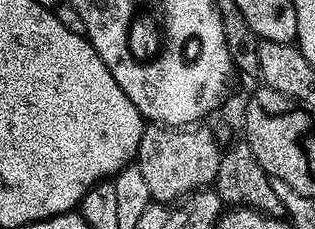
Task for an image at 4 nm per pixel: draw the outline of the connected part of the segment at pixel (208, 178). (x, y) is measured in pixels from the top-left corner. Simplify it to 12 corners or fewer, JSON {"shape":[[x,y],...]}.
{"shape":[[151,124],[137,165],[152,199],[210,187],[223,159],[214,133]]}

